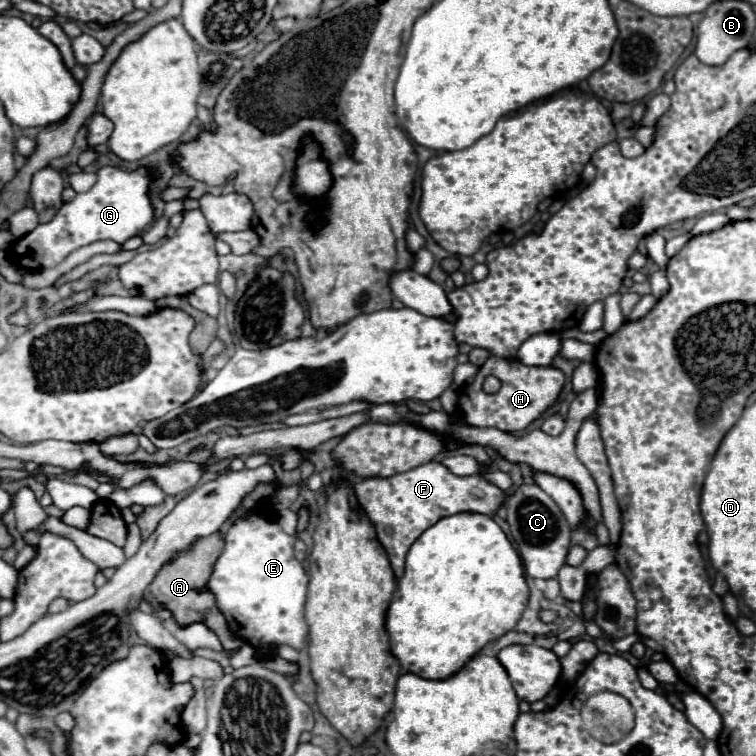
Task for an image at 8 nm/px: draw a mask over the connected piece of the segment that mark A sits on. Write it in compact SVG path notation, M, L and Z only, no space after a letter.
M225 529L213 533L205 539L199 539L189 551L185 551L185 555L179 555L173 563L169 563L169 567L163 567L159 571L157 579L149 585L149 591L153 593L153 597L157 599L157 603L161 607L171 611L177 625L187 627L191 623L205 623L219 637L219 641L223 643L223 649L233 653L243 645L243 641L237 639L235 635L231 635L227 621L215 603L215 595L207 589L207 581L213 573L215 561L219 559L219 555L223 551L223 543L225 543Z

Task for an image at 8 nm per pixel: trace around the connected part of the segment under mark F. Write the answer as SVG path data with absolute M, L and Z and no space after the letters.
M429 461L425 465L419 465L411 471L387 479L377 477L377 479L359 481L353 485L353 491L359 501L359 507L367 513L369 521L375 525L377 541L387 551L389 563L397 579L403 575L405 555L409 547L427 527L437 523L441 517L455 515L461 511L477 511L477 513L493 515L505 503L507 497L497 485L489 483L483 475L459 477L453 475L439 461Z

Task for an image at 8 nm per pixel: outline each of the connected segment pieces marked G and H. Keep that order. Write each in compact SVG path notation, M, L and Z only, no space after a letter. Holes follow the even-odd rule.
M111 165L101 167L97 171L97 183L87 193L79 193L73 201L63 203L51 221L39 223L33 231L11 243L7 251L9 261L15 267L25 267L25 271L43 271L55 267L71 251L93 241L111 239L115 243L125 243L153 221L153 205L149 199L153 179L153 171L147 167L135 171L123 171Z
M489 357L481 367L471 385L461 389L459 395L459 407L465 413L465 423L471 423L475 427L497 427L501 431L523 431L529 427L535 419L539 419L547 407L555 405L559 399L559 393L565 385L565 375L561 369L555 367L529 367L523 365L519 359L503 359L503 357ZM485 377L497 377L501 381L501 389L493 395L483 391Z

